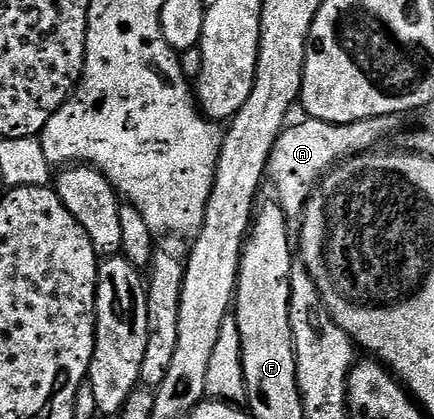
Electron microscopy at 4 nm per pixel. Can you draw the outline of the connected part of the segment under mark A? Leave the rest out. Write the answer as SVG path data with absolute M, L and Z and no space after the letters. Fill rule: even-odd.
M376 116L350 124L332 124L322 120L301 118L298 124L290 123L279 134L269 159L268 179L277 187L276 199L285 211L286 217L297 218L305 211L305 204L313 189L321 183L322 176L338 162L350 157L368 153L380 140L393 132L392 116Z

